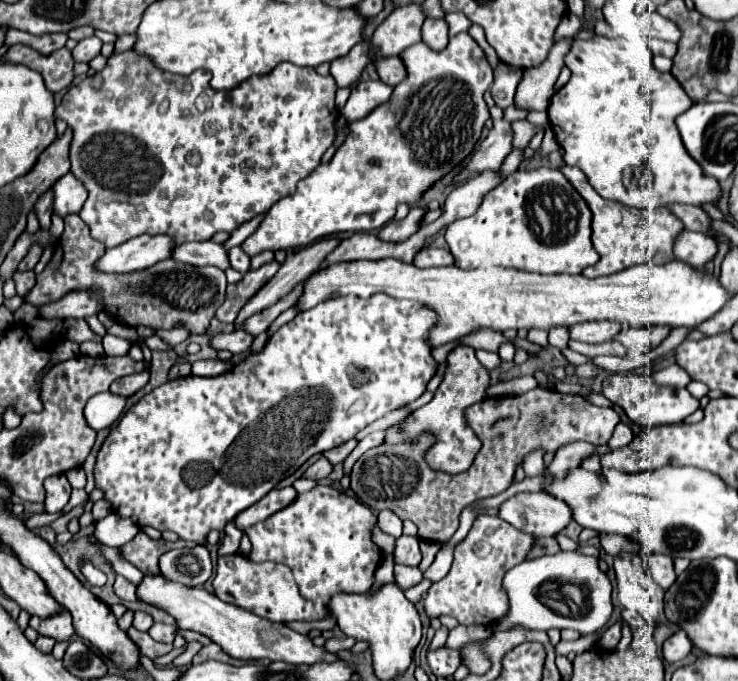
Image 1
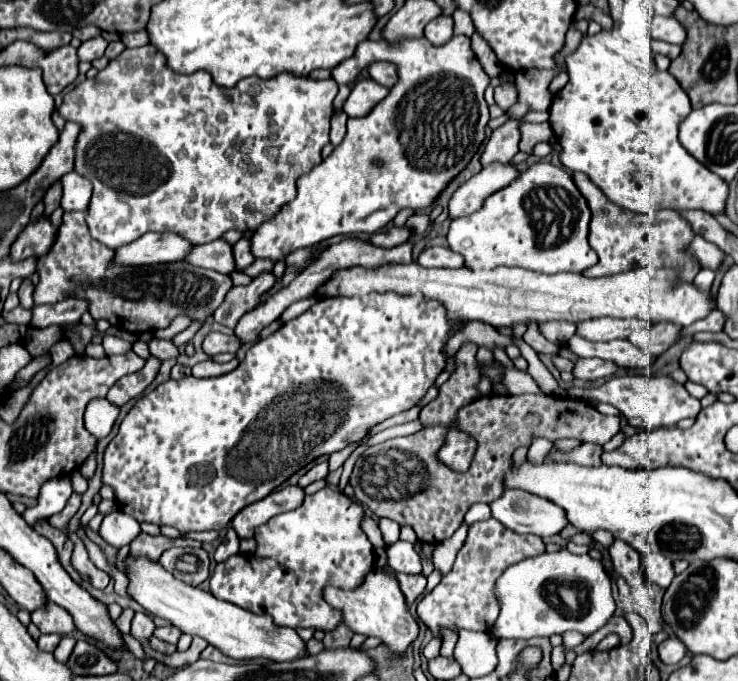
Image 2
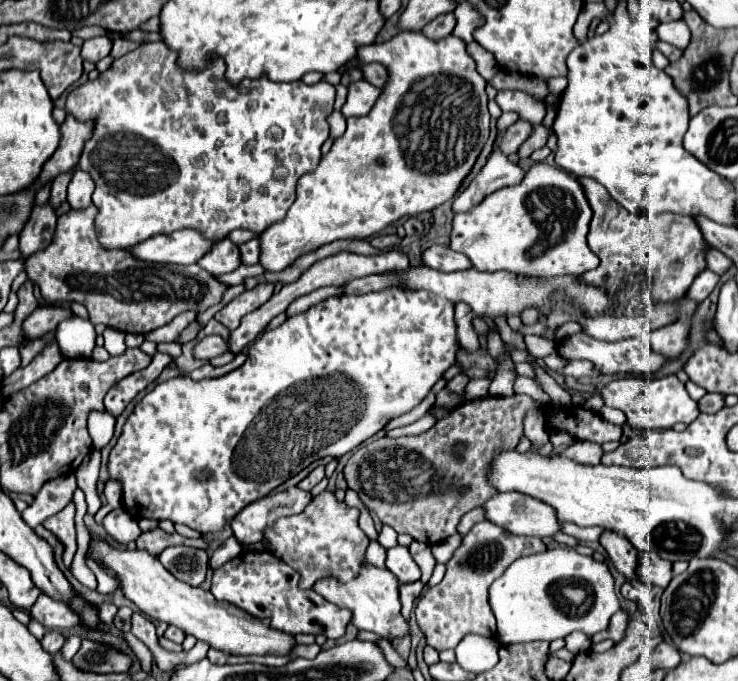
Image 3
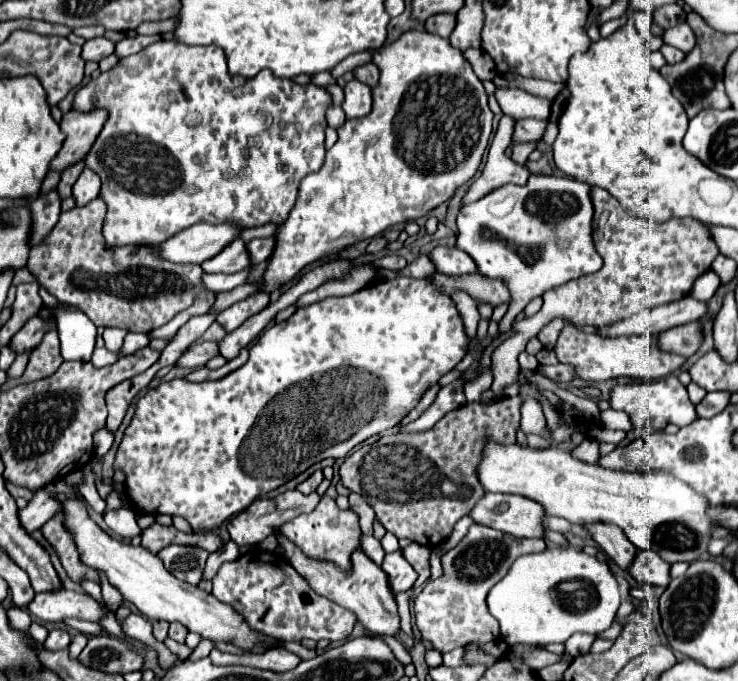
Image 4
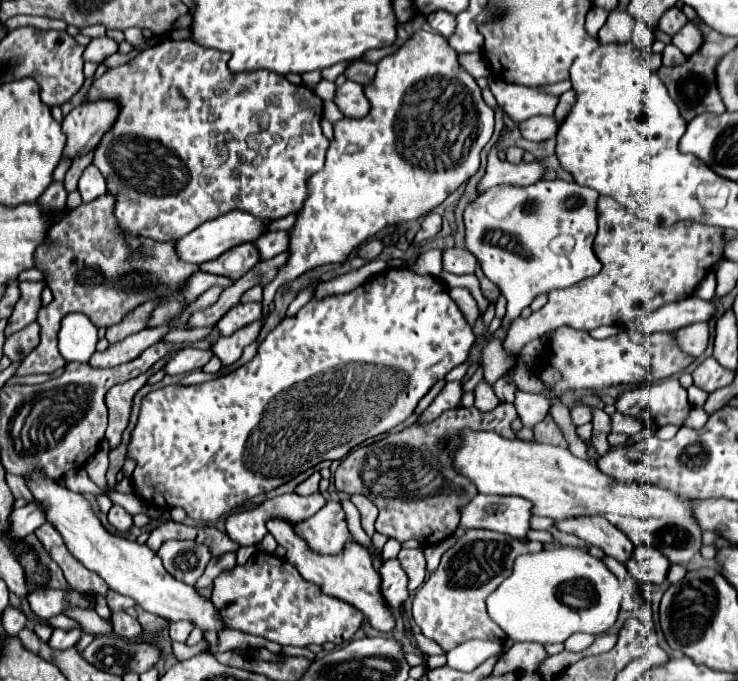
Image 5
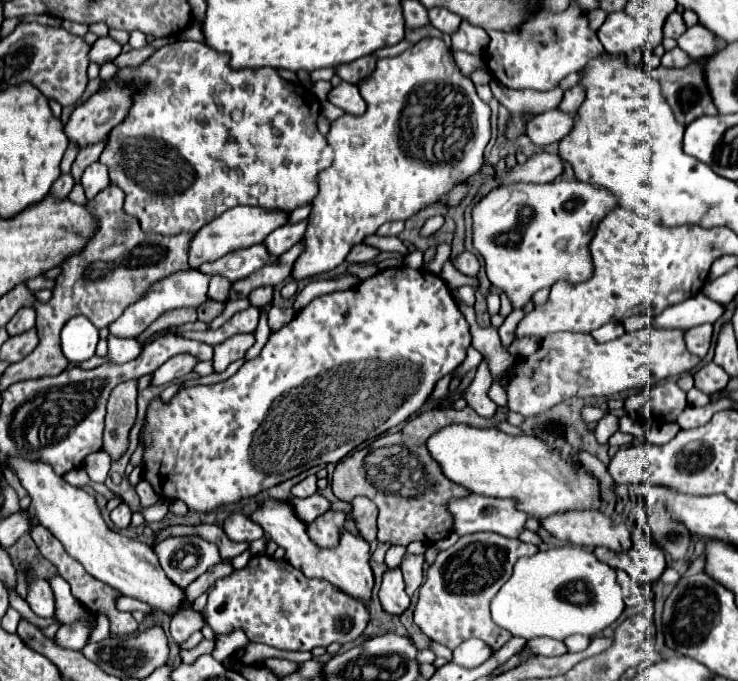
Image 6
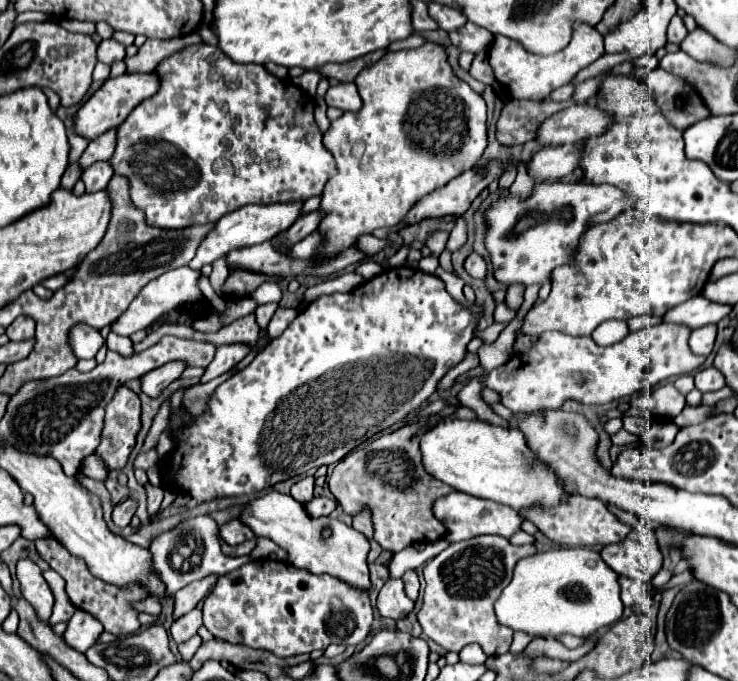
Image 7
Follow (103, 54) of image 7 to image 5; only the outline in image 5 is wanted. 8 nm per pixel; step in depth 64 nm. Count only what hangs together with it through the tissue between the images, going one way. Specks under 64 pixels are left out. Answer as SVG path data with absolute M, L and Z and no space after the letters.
M100 36L100 38L94 38L94 40L86 46L84 60L102 64L102 62L104 62L108 56L112 56L114 52L118 52L118 42L114 42L114 40L108 38L108 36Z

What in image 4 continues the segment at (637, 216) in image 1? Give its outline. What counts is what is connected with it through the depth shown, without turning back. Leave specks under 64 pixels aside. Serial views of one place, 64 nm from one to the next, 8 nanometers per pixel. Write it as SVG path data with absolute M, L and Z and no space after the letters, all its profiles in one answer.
M592 188L592 202L594 202L594 246L596 246L596 252L602 256L604 266L596 274L582 276L564 286L548 290L544 294L544 306L540 312L514 322L512 334L508 338L504 338L492 352L492 368L494 368L492 390L500 398L502 398L502 390L508 384L516 382L516 376L520 372L520 366L516 360L518 354L524 352L528 340L538 336L538 332L554 318L562 318L574 326L600 326L600 324L612 324L612 320L624 320L624 318L636 314L640 304L646 308L654 308L660 304L680 300L690 294L694 280L698 276L702 276L706 270L710 270L712 260L720 254L720 250L716 248L716 242L712 240L712 236L708 232L708 226L698 220L674 218L664 224L654 224L654 222L648 222L642 218L634 218L634 216L628 216L626 210L620 208L620 204L602 188Z

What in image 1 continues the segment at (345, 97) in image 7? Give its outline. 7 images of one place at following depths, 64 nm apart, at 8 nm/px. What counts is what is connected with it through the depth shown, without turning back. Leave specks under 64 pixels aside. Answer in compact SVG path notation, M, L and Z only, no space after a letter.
M370 80L370 82L358 82L352 88L352 94L342 110L342 114L346 116L348 122L360 120L364 116L368 116L376 106L388 102L392 94L392 88L380 80Z

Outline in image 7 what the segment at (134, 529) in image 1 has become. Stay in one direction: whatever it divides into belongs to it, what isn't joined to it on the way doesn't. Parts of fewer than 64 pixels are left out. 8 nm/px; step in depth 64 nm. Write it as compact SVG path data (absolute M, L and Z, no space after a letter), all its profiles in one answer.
M124 500L124 502L120 502L120 504L114 508L114 512L112 512L114 524L120 526L120 528L128 526L130 520L132 520L132 516L134 516L134 512L136 512L136 508L138 508L138 502L136 502L136 500Z

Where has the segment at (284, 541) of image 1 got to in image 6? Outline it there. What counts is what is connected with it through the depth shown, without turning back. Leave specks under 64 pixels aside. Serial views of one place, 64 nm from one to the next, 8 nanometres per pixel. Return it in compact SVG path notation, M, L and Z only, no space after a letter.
M330 510L308 524L308 534L318 546L328 548L328 546L336 546L342 528L344 528L344 512Z

